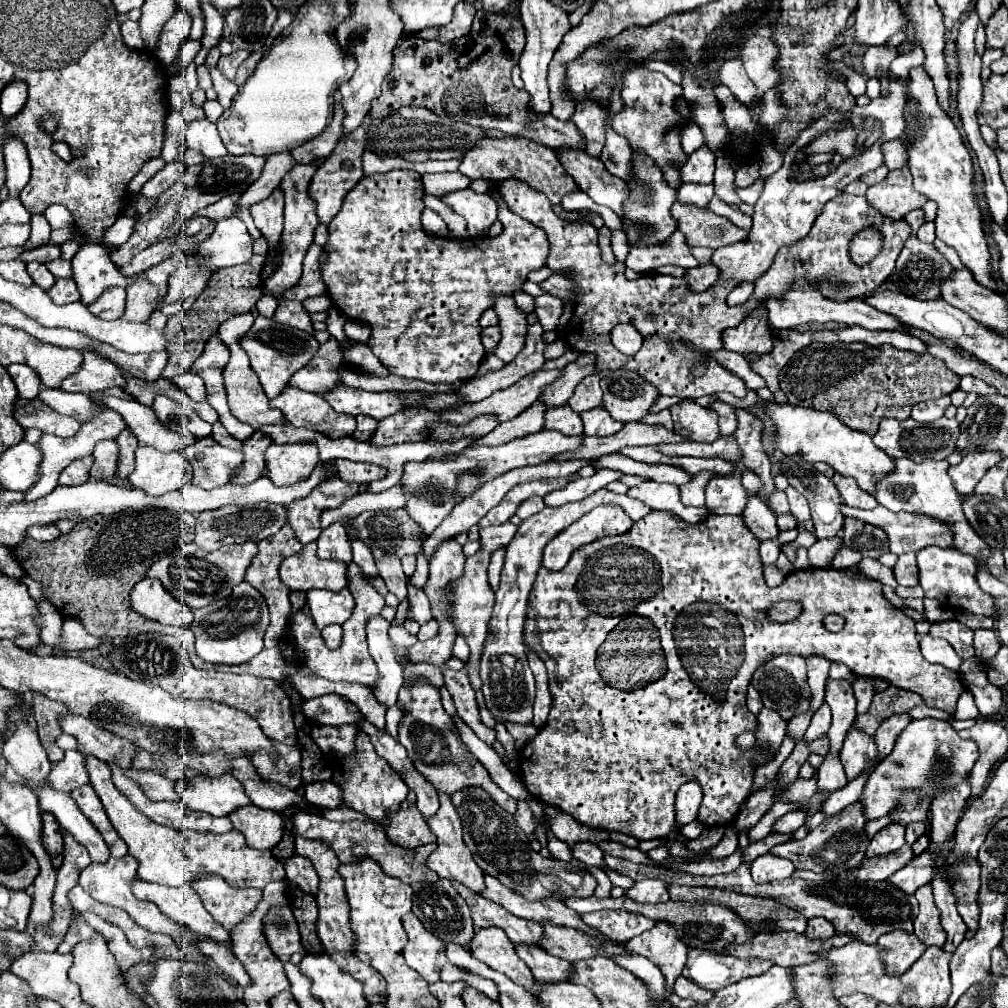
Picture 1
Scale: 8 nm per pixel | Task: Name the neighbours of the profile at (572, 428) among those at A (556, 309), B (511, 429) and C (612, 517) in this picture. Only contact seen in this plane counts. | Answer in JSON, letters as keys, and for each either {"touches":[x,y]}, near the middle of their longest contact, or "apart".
{"A":"apart","B":{"touches":[544,416]},"C":"apart"}

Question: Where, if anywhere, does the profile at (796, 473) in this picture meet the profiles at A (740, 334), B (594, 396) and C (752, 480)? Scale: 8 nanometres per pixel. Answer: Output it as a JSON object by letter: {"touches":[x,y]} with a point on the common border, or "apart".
{"A":"apart","B":"apart","C":"apart"}

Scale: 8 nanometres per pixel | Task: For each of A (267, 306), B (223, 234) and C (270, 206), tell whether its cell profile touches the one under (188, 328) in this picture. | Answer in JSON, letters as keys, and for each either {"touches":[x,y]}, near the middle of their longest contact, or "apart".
{"A":{"touches":[261,297]},"B":{"touches":[239,263]},"C":{"touches":[267,242]}}

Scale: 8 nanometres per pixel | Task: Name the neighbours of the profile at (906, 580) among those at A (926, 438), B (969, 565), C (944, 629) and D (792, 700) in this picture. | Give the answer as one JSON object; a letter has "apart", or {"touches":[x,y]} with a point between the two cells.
{"A":"apart","B":{"touches":[916,567]},"C":"apart","D":"apart"}

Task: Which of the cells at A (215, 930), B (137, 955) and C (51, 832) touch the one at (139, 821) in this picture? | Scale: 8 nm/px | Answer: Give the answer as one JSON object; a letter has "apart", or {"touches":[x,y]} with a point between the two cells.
{"A":{"touches":[161,883]},"B":"apart","C":"apart"}

